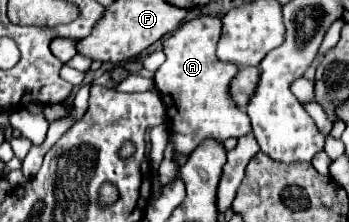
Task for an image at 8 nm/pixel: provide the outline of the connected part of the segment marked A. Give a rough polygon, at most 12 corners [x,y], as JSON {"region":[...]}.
{"region":[[218,17],[164,39],[154,83],[172,141],[190,154],[206,137],[250,133],[216,59]]}

